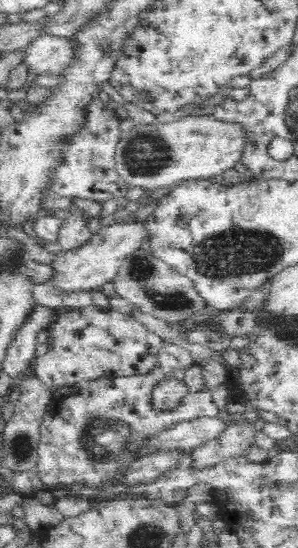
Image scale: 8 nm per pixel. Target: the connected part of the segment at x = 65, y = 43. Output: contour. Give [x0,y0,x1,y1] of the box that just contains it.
[24,35,73,76]

